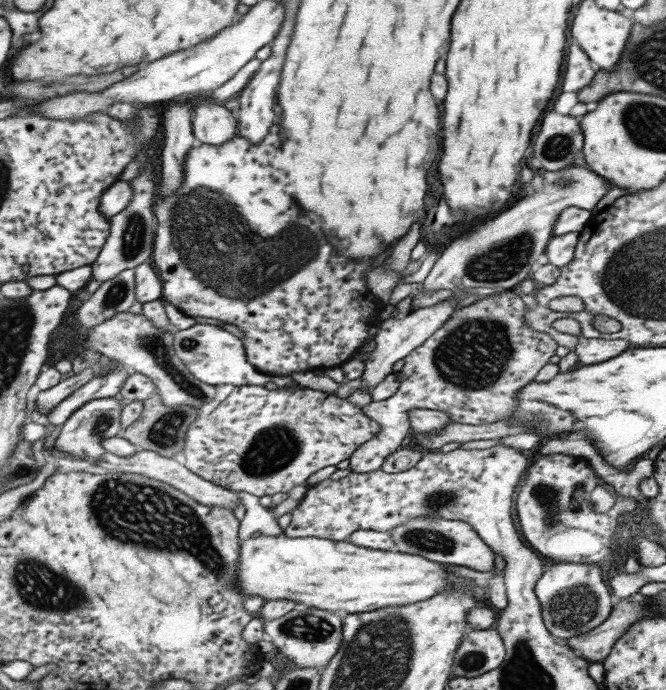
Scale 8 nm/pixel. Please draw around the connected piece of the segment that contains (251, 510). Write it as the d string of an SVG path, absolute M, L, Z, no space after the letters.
M233 492L244 506L243 519L239 522L239 544L248 539L253 533L263 536L279 536L282 529L269 510L259 504L259 498L245 492Z

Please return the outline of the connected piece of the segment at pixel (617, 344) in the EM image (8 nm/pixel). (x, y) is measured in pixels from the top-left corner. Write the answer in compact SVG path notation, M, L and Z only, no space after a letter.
M581 338L575 345L573 352L577 355L579 364L591 366L592 364L605 362L605 360L621 354L628 348L627 341L623 339Z

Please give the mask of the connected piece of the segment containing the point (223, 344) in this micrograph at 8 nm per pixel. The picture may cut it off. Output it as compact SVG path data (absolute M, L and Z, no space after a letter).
M195 323L187 330L174 331L173 347L179 360L186 366L187 373L198 382L213 387L219 384L230 384L234 388L247 384L263 387L267 382L272 382L277 388L297 386L297 383L292 382L289 375L278 376L259 373L245 360L245 348L243 348L241 340L215 325Z

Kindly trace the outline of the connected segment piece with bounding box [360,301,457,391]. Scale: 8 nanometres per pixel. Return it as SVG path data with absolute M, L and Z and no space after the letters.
M439 302L431 307L421 307L413 313L409 313L401 320L391 319L387 315L379 321L378 330L371 338L375 341L375 347L369 352L367 359L363 361L364 369L360 377L363 389L371 391L384 377L392 373L391 366L397 360L405 358L409 351L421 345L435 330L439 329L445 321L449 321L454 312L456 302Z

